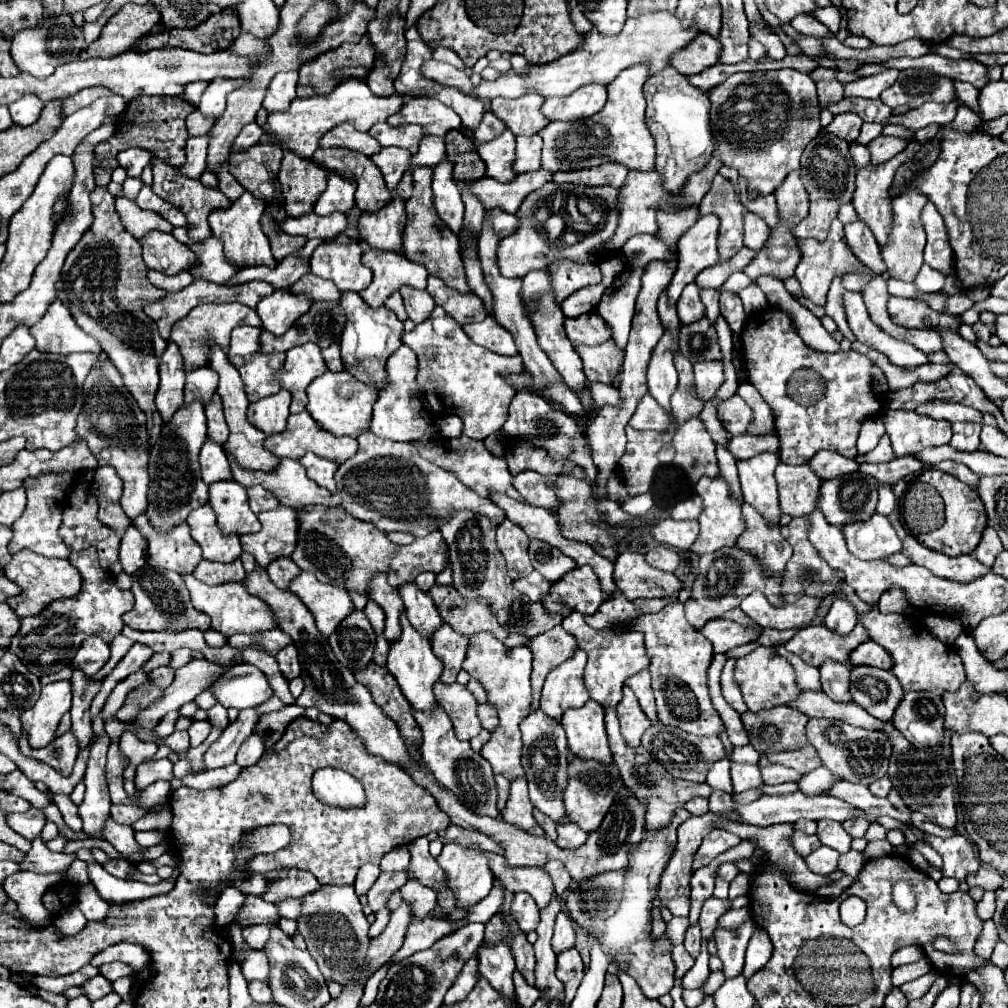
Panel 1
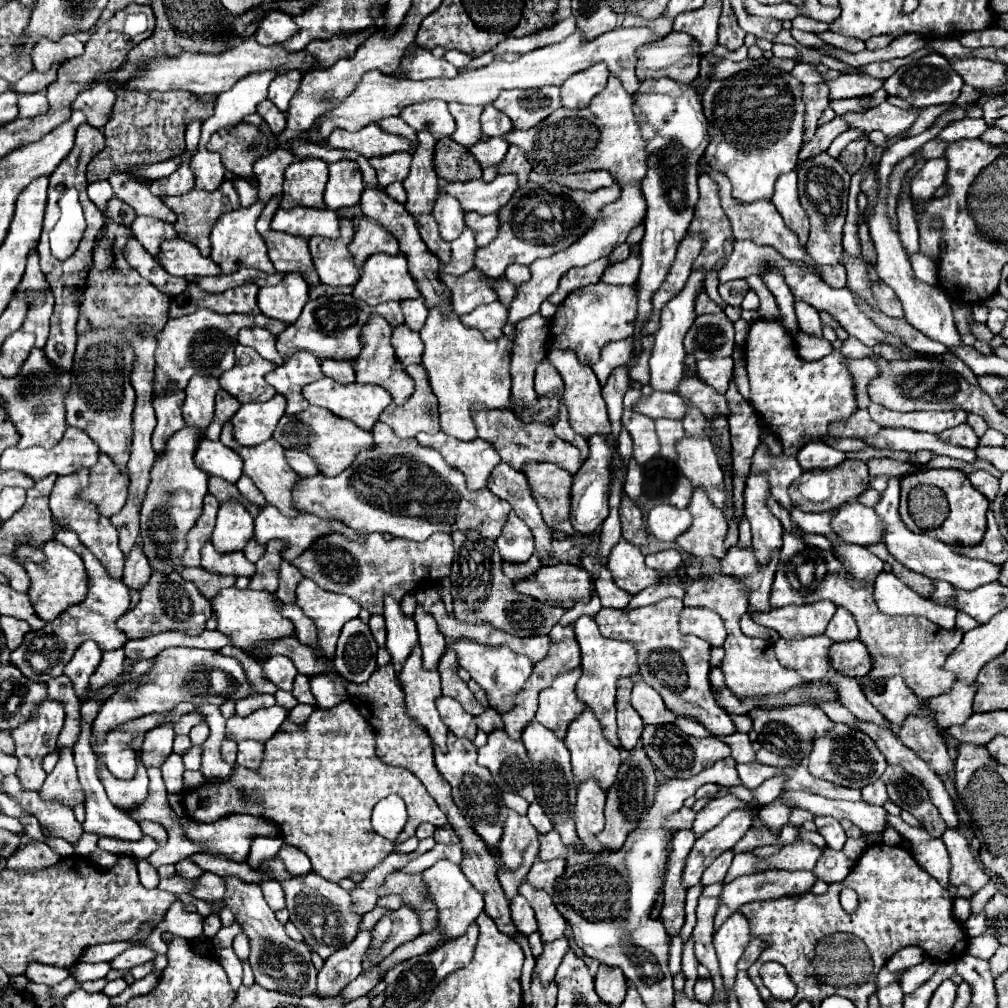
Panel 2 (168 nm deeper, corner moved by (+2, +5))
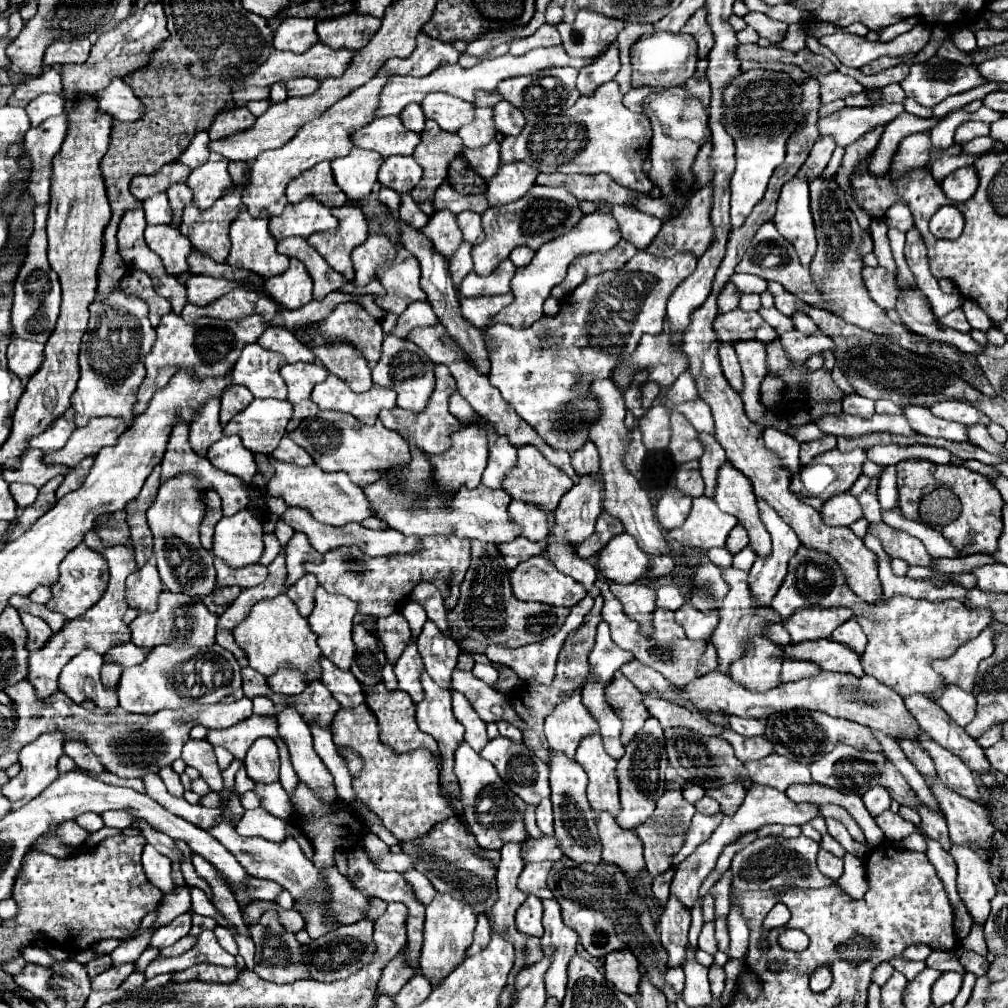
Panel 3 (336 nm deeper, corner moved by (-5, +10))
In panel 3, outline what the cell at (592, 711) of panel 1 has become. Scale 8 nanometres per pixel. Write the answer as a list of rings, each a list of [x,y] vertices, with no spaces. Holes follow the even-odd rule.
[[[593,735],[583,739],[575,755],[577,763],[585,769],[589,777],[587,785],[587,799],[595,813],[607,811],[613,817],[619,815],[619,787],[615,779],[617,761],[611,759],[601,743],[601,735]]]

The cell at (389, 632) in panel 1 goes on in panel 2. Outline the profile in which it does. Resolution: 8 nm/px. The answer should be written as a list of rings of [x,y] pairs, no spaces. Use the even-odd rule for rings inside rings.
[[[384,596],[384,620],[386,620],[386,650],[392,656],[392,664],[396,672],[400,672],[400,664],[404,664],[404,656],[412,650],[412,644],[418,642],[416,624],[410,616],[406,616],[400,608],[400,602],[392,596]]]

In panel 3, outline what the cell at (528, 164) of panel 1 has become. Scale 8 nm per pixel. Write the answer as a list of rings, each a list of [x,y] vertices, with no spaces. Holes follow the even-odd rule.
[[[507,163],[487,181],[487,201],[491,207],[521,199],[535,183],[539,171],[527,163]]]

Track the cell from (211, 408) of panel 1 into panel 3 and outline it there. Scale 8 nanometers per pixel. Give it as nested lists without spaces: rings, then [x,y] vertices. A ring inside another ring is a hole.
[[[231,385],[225,391],[223,399],[221,399],[221,423],[225,425],[227,421],[231,421],[251,401],[253,401],[253,395],[251,395],[251,391],[247,387],[243,387],[243,385]]]

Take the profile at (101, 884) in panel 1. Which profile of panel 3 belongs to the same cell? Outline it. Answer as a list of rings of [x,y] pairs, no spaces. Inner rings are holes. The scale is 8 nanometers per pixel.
[[[259,807],[253,811],[245,811],[243,819],[237,825],[237,833],[245,837],[260,836],[270,841],[283,841],[287,833],[287,821]]]

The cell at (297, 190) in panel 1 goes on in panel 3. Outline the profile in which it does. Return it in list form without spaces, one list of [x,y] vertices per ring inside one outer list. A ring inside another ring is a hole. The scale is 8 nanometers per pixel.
[[[321,161],[315,167],[303,171],[297,179],[293,179],[287,187],[289,203],[299,203],[305,197],[315,197],[325,207],[343,207],[347,203],[347,195],[337,187],[329,161]]]

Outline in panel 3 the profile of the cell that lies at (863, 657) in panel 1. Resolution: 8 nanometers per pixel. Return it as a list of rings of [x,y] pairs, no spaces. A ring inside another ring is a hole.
[[[817,639],[817,641],[803,641],[797,645],[787,645],[781,651],[783,659],[797,659],[797,661],[811,661],[817,663],[823,671],[843,671],[853,673],[857,677],[863,675],[861,657],[855,655],[849,647],[835,643],[831,639]]]

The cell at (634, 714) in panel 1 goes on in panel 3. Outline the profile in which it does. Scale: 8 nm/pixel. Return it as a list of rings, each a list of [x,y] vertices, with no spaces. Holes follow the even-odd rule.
[[[615,671],[613,679],[605,687],[605,697],[607,697],[607,703],[611,705],[611,709],[623,721],[621,743],[627,745],[635,737],[635,733],[643,727],[645,719],[649,717],[649,713],[643,705],[641,691],[621,671]]]

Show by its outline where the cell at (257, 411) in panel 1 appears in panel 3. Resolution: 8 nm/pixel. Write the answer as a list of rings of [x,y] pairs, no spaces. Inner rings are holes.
[[[253,399],[253,403],[237,413],[223,429],[225,435],[239,435],[243,445],[253,451],[253,453],[273,453],[273,449],[279,445],[281,437],[287,433],[285,427],[289,419],[293,417],[293,407],[289,401],[279,401],[279,399]]]

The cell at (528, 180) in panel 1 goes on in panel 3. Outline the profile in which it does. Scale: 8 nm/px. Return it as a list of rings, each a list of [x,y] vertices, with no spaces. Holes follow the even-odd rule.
[[[443,183],[433,195],[433,207],[435,211],[449,209],[453,215],[459,215],[461,211],[483,213],[489,203],[485,195],[459,195],[453,187],[449,187],[449,183]]]

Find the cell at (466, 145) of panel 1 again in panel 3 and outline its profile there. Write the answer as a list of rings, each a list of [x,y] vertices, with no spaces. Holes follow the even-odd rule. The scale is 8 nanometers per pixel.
[[[459,155],[451,165],[449,165],[449,185],[455,187],[455,191],[463,195],[479,195],[487,191],[487,183],[469,169],[467,161]]]

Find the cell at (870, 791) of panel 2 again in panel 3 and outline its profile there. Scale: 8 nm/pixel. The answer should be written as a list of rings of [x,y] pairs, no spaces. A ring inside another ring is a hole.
[[[881,785],[871,787],[861,799],[863,799],[867,811],[871,813],[871,817],[877,817],[883,811],[887,811],[889,809],[889,803],[891,803],[891,797],[887,795],[887,789],[883,789]]]

